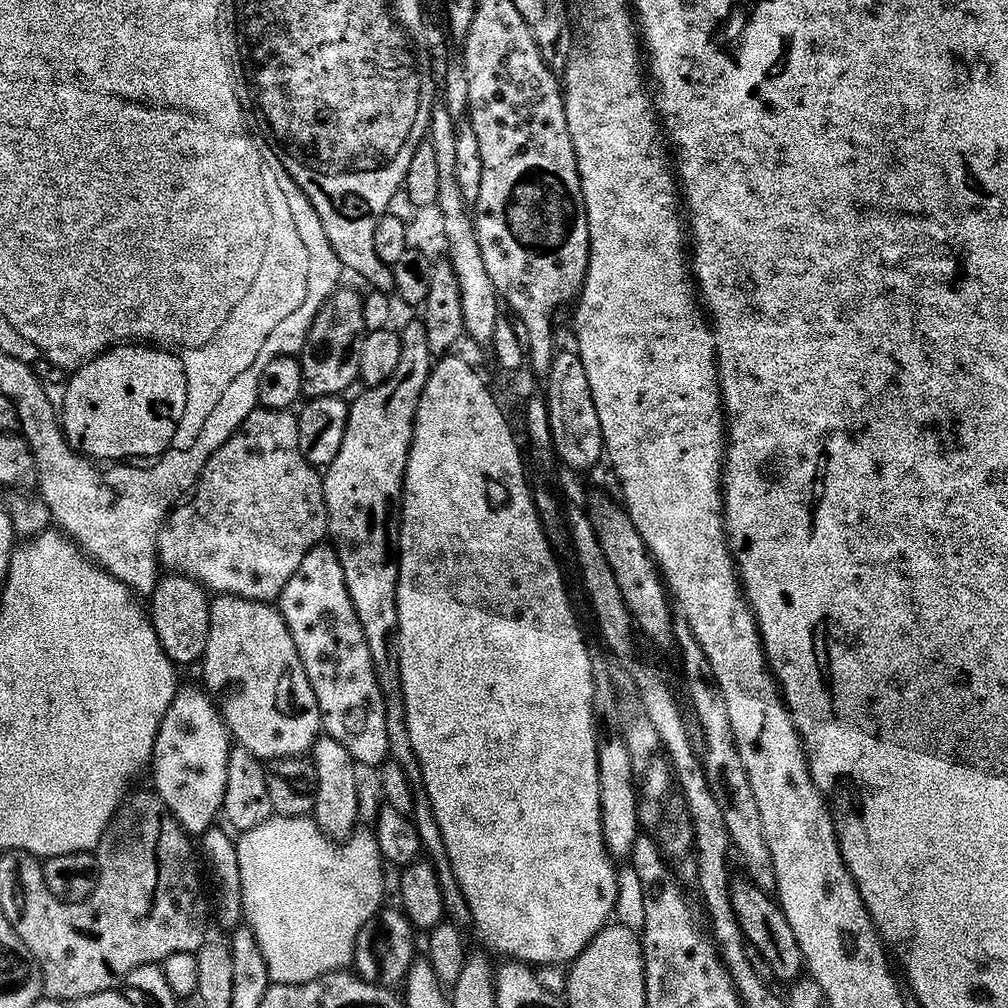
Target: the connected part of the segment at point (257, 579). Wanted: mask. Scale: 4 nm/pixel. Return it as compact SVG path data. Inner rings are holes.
M257 407L256 411L249 414L248 421L241 426L236 435L231 437L228 443L213 456L212 461L204 469L202 479L199 481L191 499L181 503L168 517L167 524L160 532L160 562L169 573L184 576L185 579L194 581L195 584L200 585L209 593L236 596L239 600L253 600L258 604L272 604L279 601L280 595L284 593L290 582L290 578L294 578L294 574L302 566L304 559L315 548L321 547L325 543L329 532L324 481L321 473L317 469L311 468L302 454L299 419L291 411L275 412L269 408Z

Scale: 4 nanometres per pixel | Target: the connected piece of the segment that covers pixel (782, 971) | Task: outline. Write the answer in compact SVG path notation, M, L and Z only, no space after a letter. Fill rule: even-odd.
M747 878L737 879L733 883L732 902L738 926L742 926L742 934L748 941L751 951L768 963L769 970L778 979L788 980L787 982L799 981L806 972L804 955L798 946L798 938L794 938L794 930L790 930L790 922L784 919L784 912L779 903Z

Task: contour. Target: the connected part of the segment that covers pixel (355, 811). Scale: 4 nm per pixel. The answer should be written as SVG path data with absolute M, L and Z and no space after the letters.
M331 738L317 740L314 749L314 771L316 773L316 810L314 819L317 826L334 841L347 842L356 835L360 820L360 776L358 765L342 746L342 742Z

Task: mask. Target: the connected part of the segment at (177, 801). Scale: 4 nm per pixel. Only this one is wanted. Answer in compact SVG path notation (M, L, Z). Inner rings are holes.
M177 691L172 711L164 719L164 727L156 739L156 755L150 765L150 772L156 775L155 795L192 838L213 831L216 819L221 819L228 763L234 747L232 733L220 716L220 709L201 692Z

